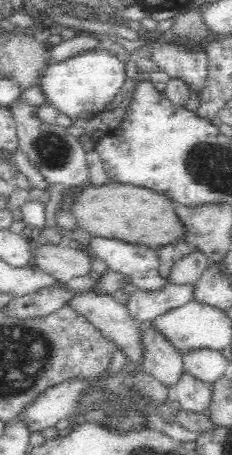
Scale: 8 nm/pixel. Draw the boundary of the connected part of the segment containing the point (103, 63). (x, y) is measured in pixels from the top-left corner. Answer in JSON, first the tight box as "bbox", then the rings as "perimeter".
{"bbox":[37,47,127,119],"perimeter":[[[104,47],[80,52],[63,61],[49,61],[37,87],[38,96],[46,96],[47,102],[71,116],[88,119],[99,114],[121,90],[127,79],[125,65],[115,53]]]}

